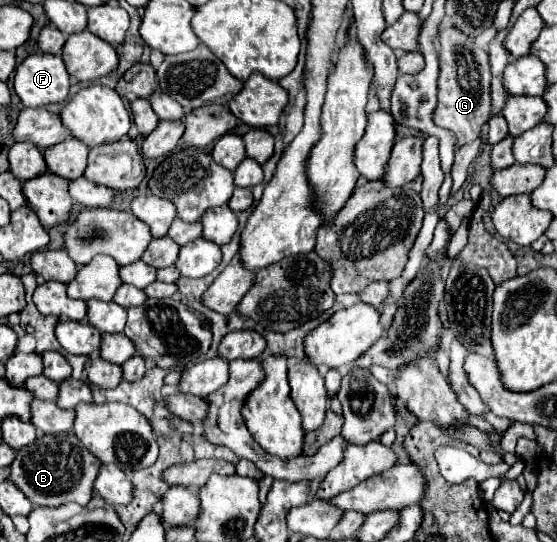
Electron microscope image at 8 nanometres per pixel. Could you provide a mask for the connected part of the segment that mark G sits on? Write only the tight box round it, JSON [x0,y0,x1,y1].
[434,27,492,149]

